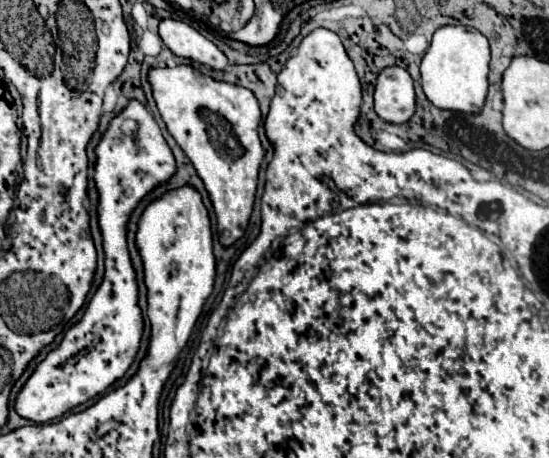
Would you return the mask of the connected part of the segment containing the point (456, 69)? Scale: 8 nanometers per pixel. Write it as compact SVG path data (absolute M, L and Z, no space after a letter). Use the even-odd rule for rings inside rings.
M445 25L435 31L429 51L421 61L421 85L427 99L449 111L459 111L467 115L481 113L487 97L487 71L489 71L489 43L473 27Z

